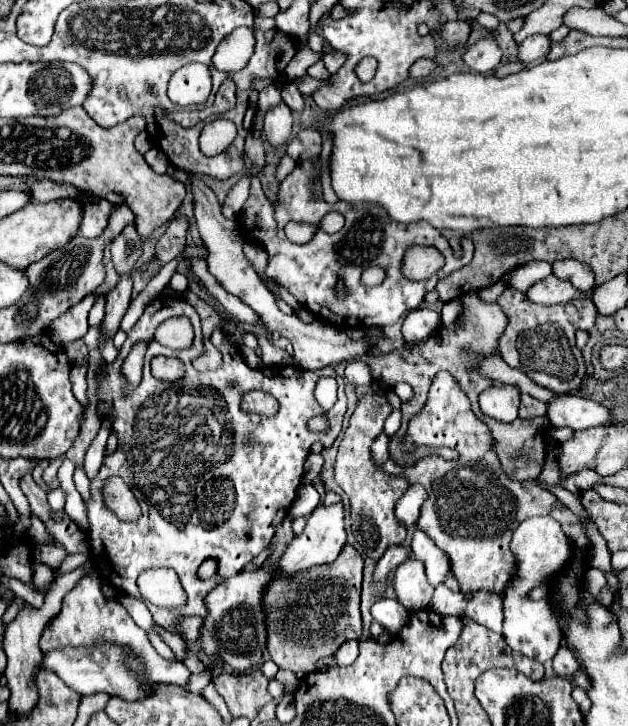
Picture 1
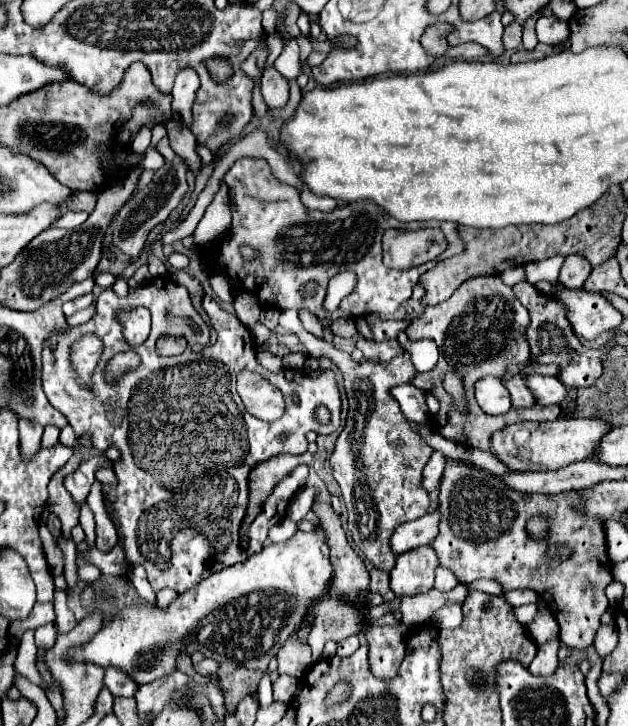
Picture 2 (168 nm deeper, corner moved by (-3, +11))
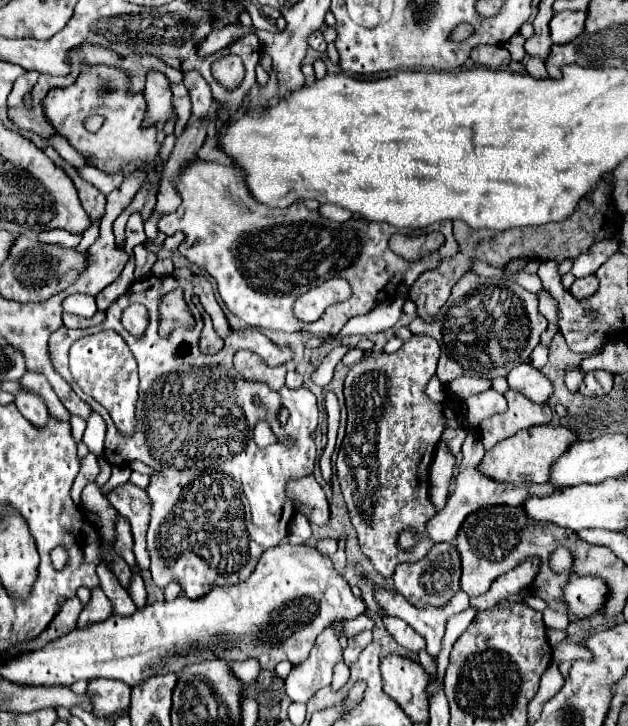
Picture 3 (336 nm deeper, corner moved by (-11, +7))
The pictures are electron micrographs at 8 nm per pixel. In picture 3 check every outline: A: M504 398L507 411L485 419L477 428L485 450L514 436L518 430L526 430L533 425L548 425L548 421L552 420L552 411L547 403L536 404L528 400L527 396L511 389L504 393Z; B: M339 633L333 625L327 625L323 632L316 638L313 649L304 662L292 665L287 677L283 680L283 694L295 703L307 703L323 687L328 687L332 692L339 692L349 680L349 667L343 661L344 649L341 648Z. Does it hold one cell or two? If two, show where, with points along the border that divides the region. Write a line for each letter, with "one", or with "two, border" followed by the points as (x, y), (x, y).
A: one
B: two, border (342, 661), (339, 661), (333, 667), (329, 687)

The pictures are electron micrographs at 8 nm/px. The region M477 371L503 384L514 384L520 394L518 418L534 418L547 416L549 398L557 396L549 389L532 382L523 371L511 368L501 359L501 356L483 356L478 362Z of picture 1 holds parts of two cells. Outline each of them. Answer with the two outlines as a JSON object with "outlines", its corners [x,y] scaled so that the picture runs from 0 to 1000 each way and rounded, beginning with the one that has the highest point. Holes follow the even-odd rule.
{"outlines":[[[[780,489],[769,490],[761,499],[760,511],[790,525],[798,525],[801,529],[818,529],[830,541],[838,541],[860,552],[873,554],[874,548],[887,545],[874,536],[847,526],[833,511],[814,507],[798,494],[798,490]]],[[[838,541],[828,543],[825,576],[850,576],[871,573],[871,554],[860,552]]]]}

